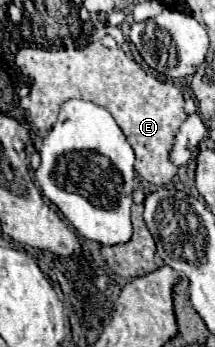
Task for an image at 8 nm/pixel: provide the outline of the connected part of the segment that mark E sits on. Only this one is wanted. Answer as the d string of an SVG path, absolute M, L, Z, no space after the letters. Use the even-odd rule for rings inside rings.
M100 26L94 36L92 42L86 48L72 48L72 50L42 50L42 48L22 48L16 54L16 66L20 68L22 74L26 74L28 78L32 78L32 86L30 86L30 96L20 100L20 106L26 110L28 120L40 130L40 132L48 132L48 128L52 128L52 124L56 122L60 104L64 104L66 100L72 98L80 98L80 100L88 100L94 102L102 108L106 108L112 118L116 120L116 124L120 126L120 130L124 132L128 144L132 146L134 154L136 154L136 162L134 162L134 170L142 176L142 180L156 184L156 186L164 186L168 184L178 168L170 162L168 154L174 142L174 134L178 132L180 124L186 120L186 112L184 112L184 96L180 92L178 86L174 86L172 82L162 82L156 76L144 72L132 58L128 58L122 50L120 44L124 42L124 34L118 26Z

